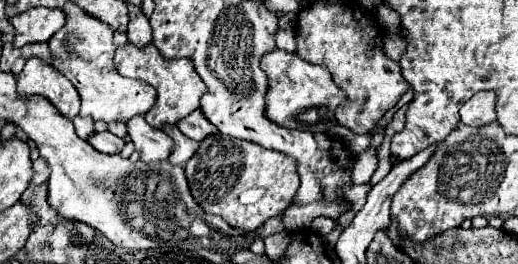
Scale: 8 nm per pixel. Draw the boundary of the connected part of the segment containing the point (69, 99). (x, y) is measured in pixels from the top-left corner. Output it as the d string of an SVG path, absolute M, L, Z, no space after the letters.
M31 57L25 69L17 77L17 93L19 95L41 95L49 99L65 117L73 119L75 129L81 139L93 133L93 119L79 115L79 93L73 83L49 63L43 63L39 57Z

